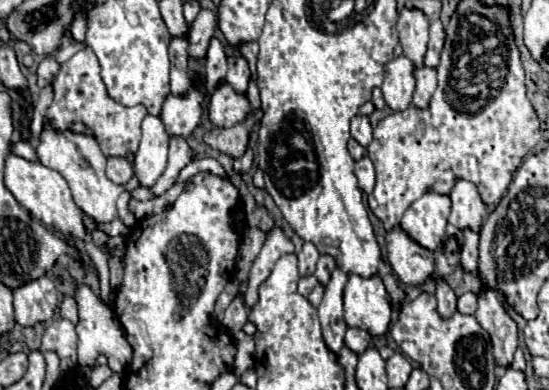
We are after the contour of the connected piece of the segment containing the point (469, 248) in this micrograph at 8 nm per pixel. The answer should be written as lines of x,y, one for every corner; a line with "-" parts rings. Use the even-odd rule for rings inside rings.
464,228
464,246
462,246
462,268
466,272
474,272
478,266
478,232

